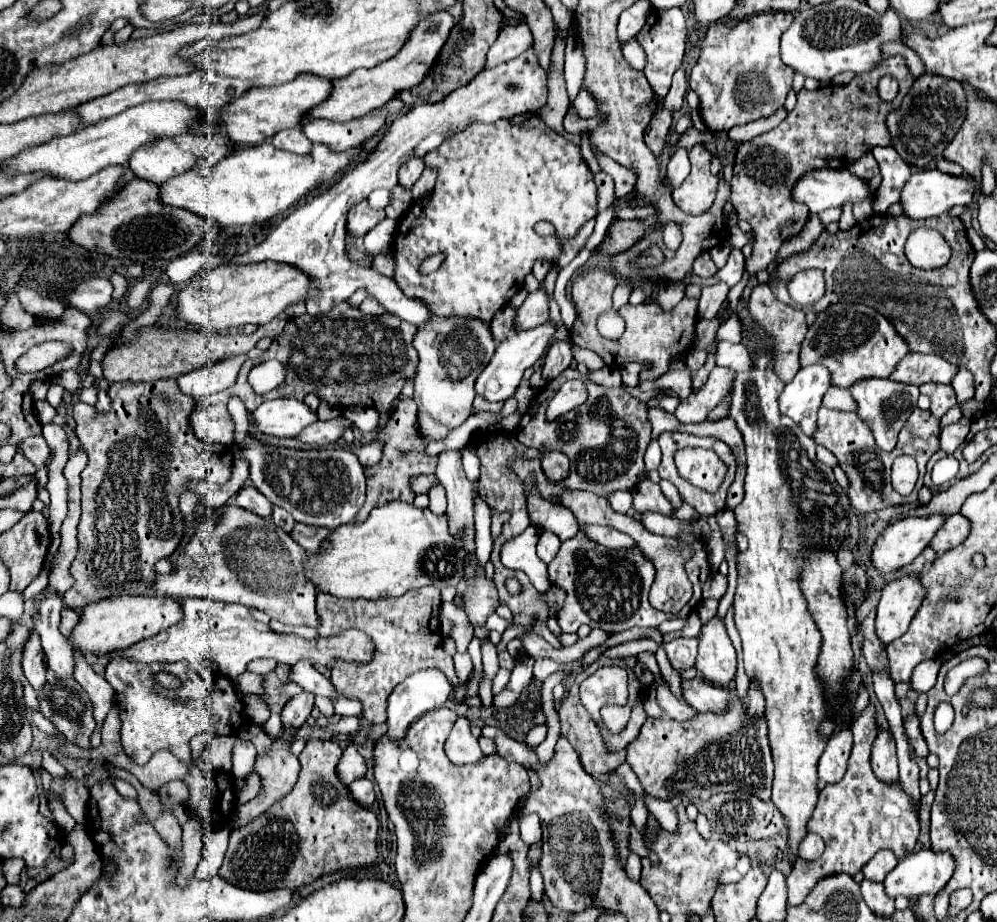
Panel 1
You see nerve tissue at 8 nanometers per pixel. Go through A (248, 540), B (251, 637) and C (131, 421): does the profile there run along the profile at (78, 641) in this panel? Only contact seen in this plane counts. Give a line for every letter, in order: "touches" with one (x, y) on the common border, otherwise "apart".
A: touches (163, 595)
B: touches (150, 636)
C: touches (114, 596)

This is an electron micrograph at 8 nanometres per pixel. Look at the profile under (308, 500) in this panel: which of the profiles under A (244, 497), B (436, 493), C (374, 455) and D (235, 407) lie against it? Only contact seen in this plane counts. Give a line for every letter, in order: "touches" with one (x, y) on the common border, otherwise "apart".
A: touches (261, 492)
B: apart
C: touches (358, 458)
D: touches (244, 439)

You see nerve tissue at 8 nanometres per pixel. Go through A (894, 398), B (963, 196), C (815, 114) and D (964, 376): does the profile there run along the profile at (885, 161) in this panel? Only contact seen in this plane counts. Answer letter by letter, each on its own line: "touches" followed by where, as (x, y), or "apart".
A: apart
B: touches (903, 185)
C: touches (881, 146)
D: apart

